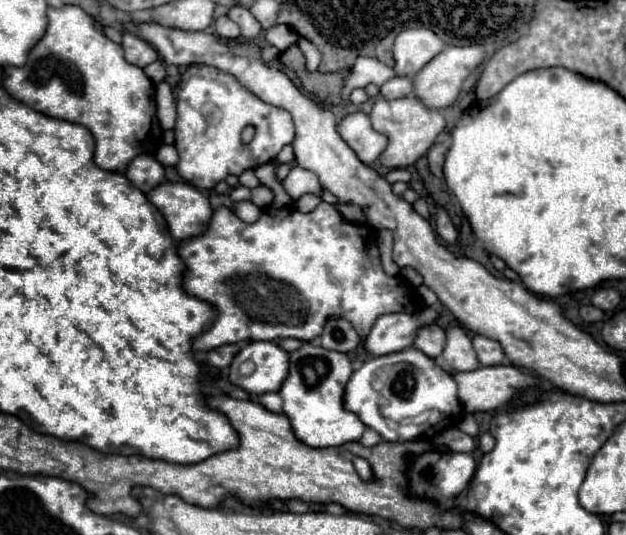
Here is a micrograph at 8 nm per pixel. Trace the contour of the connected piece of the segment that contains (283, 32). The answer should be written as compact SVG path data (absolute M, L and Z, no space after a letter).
M275 25L271 29L267 29L267 41L271 45L275 45L279 51L285 51L287 47L295 45L299 39L299 35L291 29L291 27L285 27L285 25Z

